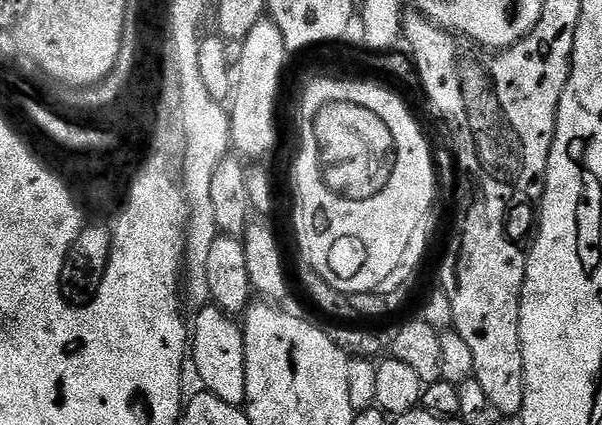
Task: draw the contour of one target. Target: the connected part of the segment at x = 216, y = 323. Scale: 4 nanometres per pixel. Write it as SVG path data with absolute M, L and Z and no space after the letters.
M207 305L192 319L192 367L202 378L201 386L210 394L228 401L233 407L246 402L246 354L242 328L231 316L222 314L217 307Z

